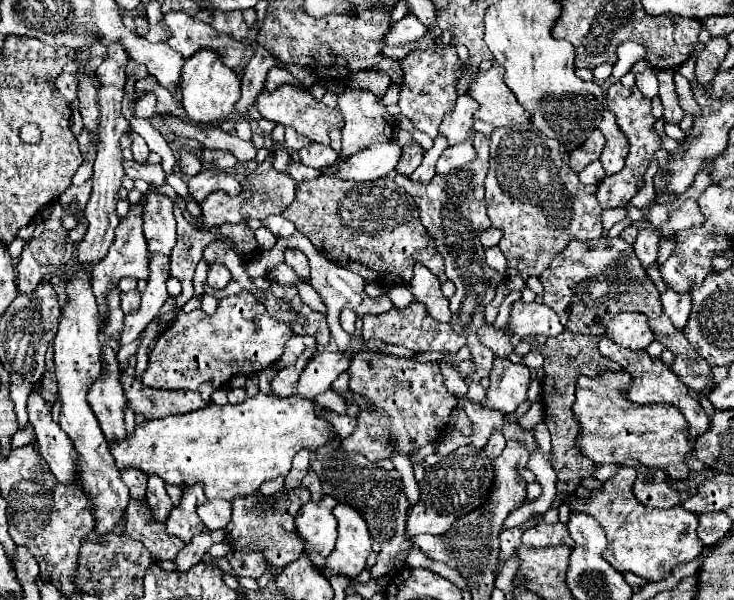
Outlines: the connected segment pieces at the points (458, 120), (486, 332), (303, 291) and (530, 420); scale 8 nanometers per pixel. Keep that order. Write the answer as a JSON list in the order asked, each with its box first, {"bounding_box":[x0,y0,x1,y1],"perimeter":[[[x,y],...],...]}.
[{"bounding_box":[440,91,478,145],"perimeter":[[[468,91],[456,99],[454,109],[446,113],[440,125],[440,133],[450,141],[450,145],[456,145],[468,139],[468,131],[474,123],[476,109],[478,109],[478,103],[468,95]]]},{"bounding_box":[478,323,512,359],"perimeter":[[[490,323],[482,329],[478,329],[478,339],[482,345],[486,345],[494,353],[494,357],[508,359],[508,355],[512,353],[510,339],[504,335],[504,331],[496,331]]]},{"bounding_box":[298,283,326,315],"perimeter":[[[298,283],[298,293],[300,293],[302,301],[304,301],[308,307],[312,307],[314,311],[320,311],[322,315],[326,315],[326,305],[322,305],[322,299],[318,297],[318,293],[316,293],[310,285]]]},{"bounding_box":[520,401,544,429],"perimeter":[[[539,401],[532,403],[531,407],[522,415],[520,419],[520,427],[524,429],[532,429],[536,423],[540,423],[544,419],[543,406]]]}]

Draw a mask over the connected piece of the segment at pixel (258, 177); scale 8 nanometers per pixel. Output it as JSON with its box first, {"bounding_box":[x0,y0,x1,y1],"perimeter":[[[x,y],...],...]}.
{"bounding_box":[202,151,296,229],"perimeter":[[[272,151],[268,153],[268,157],[264,159],[264,163],[260,163],[250,175],[248,175],[248,183],[250,187],[248,189],[242,189],[238,197],[230,197],[228,193],[222,193],[222,191],[214,191],[210,193],[202,203],[202,227],[208,229],[208,227],[214,227],[214,225],[222,225],[222,223],[242,223],[244,219],[252,217],[252,219],[266,219],[268,215],[274,215],[274,213],[282,213],[296,197],[296,181],[286,175],[286,173],[280,173],[272,167],[274,163],[274,155]]]}

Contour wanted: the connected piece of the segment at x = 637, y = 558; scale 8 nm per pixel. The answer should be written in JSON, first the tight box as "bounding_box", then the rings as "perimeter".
{"bounding_box":[570,467,704,581],"perimeter":[[[620,467],[618,473],[608,479],[602,489],[592,491],[592,499],[588,503],[572,495],[570,509],[590,513],[604,527],[608,535],[604,559],[610,561],[616,571],[630,571],[648,581],[662,581],[672,573],[676,565],[688,563],[704,551],[704,543],[696,533],[698,517],[682,509],[680,505],[674,505],[670,509],[652,509],[650,505],[642,505],[632,493],[634,481],[636,469]]]}

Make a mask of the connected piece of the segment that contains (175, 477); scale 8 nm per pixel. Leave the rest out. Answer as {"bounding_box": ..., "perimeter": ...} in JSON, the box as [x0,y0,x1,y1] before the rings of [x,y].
{"bounding_box":[110,393,336,501],"perimeter":[[[258,393],[256,397],[248,397],[240,405],[232,403],[208,405],[188,415],[170,415],[146,421],[144,427],[136,427],[134,435],[128,435],[124,441],[112,445],[110,451],[116,459],[118,469],[134,465],[148,475],[156,473],[158,477],[164,479],[164,483],[174,483],[174,485],[202,483],[208,501],[214,499],[234,501],[236,497],[254,495],[262,481],[286,477],[292,467],[292,459],[300,449],[316,451],[318,447],[334,441],[336,433],[332,423],[326,419],[326,413],[328,409],[318,405],[314,399],[304,399],[298,395],[280,399],[276,395]]]}

